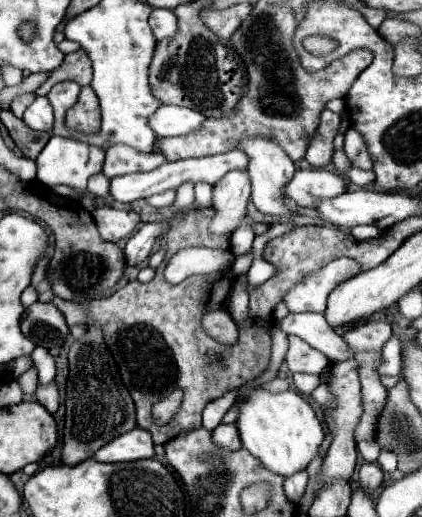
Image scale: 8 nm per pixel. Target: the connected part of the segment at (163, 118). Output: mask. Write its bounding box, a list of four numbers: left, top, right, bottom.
[149,106,205,138]

